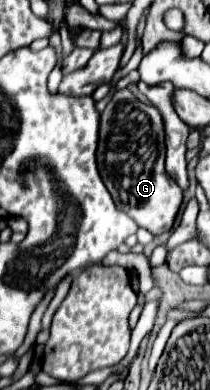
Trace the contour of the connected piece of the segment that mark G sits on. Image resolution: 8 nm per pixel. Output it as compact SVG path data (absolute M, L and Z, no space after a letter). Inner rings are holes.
M128 88L116 90L102 112L98 170L118 210L128 214L140 228L162 234L172 230L182 204L182 190L164 170L164 120L154 106L142 104Z

